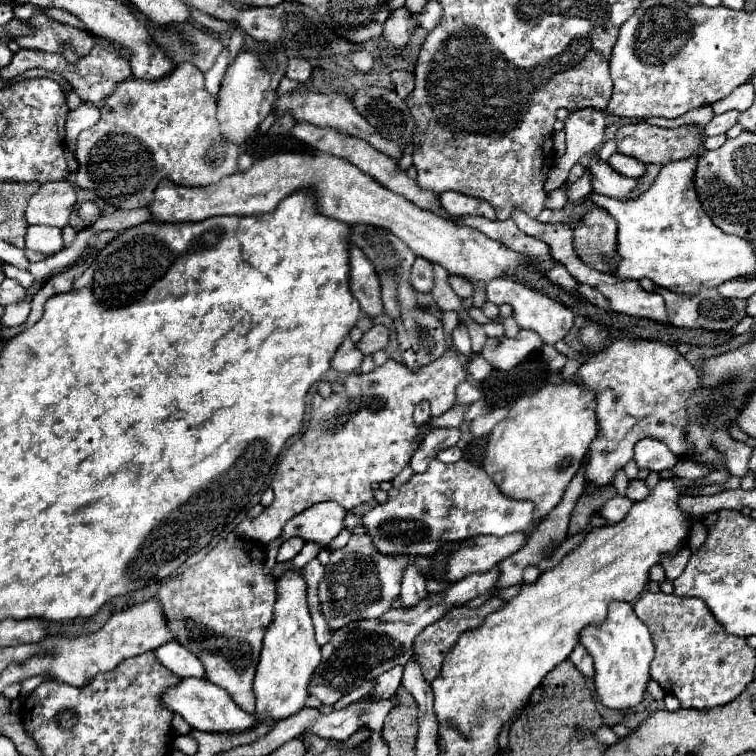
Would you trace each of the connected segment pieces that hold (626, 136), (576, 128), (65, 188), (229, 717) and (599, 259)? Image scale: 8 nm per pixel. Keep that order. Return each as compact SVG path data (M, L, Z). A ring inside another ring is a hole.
M629 123L617 129L615 143L619 145L619 153L627 157L635 157L643 163L655 163L655 165L667 165L671 161L681 161L691 155L699 153L699 131L695 125L683 125L677 129L663 129L647 123Z
M583 109L569 113L565 119L567 153L558 158L545 181L545 193L555 191L555 181L565 183L569 169L587 153L593 153L603 143L605 115L597 109Z
M47 181L29 199L27 221L29 225L55 225L69 223L77 193L71 181Z
M187 677L179 681L179 685L165 691L163 705L167 709L173 709L173 713L179 713L193 729L205 731L205 733L243 733L253 729L257 719L243 709L235 705L235 701L229 697L229 693L211 681L201 681L195 677Z
M601 207L589 211L575 227L573 247L589 267L615 273L617 269L617 221ZM611 259L611 263L607 263Z

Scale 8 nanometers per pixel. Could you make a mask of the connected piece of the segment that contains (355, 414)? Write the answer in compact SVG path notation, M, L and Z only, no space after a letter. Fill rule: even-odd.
M449 349L443 353L443 357L421 369L421 373L413 373L403 363L387 359L387 363L383 363L371 373L351 373L343 381L345 385L343 393L331 393L329 397L315 395L311 399L311 421L307 431L283 453L277 471L273 475L271 481L271 489L275 493L273 503L267 509L263 509L263 513L257 519L243 519L235 527L237 537L271 543L281 535L283 525L291 517L309 509L315 503L337 501L341 507L349 511L361 503L371 501L373 483L393 481L393 477L407 465L407 461L417 449L415 443L417 427L413 423L415 405L427 399L431 405L435 405L435 415L443 415L447 409L453 407L455 387L465 379L465 375L467 371L463 369L463 359L459 359L459 355L453 349Z

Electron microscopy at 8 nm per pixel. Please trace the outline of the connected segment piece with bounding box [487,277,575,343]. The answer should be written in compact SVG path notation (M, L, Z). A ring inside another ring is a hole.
M503 277L503 279L493 279L493 281L489 281L487 293L489 293L491 303L495 303L495 305L509 303L509 305L513 307L513 317L515 317L515 321L517 321L523 329L533 329L533 331L537 331L537 333L541 335L543 343L557 343L557 341L563 339L563 337L569 333L569 329L573 327L575 315L573 315L565 305L561 305L561 303L553 301L551 297L547 297L547 295L535 291L535 289L529 289L529 287L513 281L513 279L505 279L505 277Z

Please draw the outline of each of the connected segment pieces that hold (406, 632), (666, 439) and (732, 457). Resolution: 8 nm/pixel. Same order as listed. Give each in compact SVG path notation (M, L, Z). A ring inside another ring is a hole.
M497 567L487 573L473 573L469 577L463 577L461 581L449 585L449 589L441 593L433 593L429 599L421 601L413 609L405 609L405 621L395 619L395 611L385 613L385 621L357 621L345 629L339 629L333 633L333 643L329 641L323 645L323 659L321 665L315 669L311 683L309 683L309 695L317 697L325 705L333 705L343 695L357 689L361 683L371 681L379 677L381 673L393 669L395 665L405 665L411 659L413 653L413 641L415 637L431 623L439 621L449 609L465 605L467 601L475 599L477 595L487 593L495 587L497 581Z
M621 335L613 345L609 345L605 351L601 351L601 357L589 357L575 373L573 381L583 381L587 387L599 393L597 401L597 437L591 441L589 449L589 465L585 467L583 479L585 485L595 487L609 487L617 475L631 459L633 459L633 447L643 437L657 437L661 439L677 457L683 453L691 453L691 445L685 437L687 429L687 409L685 401L689 399L689 393L697 389L697 369L675 349L661 341L643 341L633 335Z
M717 431L715 433L715 445L717 449L721 449L721 453L725 451L725 457L727 457L727 469L731 475L737 475L737 477L743 477L749 473L747 469L747 463L749 463L749 457L751 457L751 447L745 445L745 443L739 443L735 441L729 433L721 433Z

